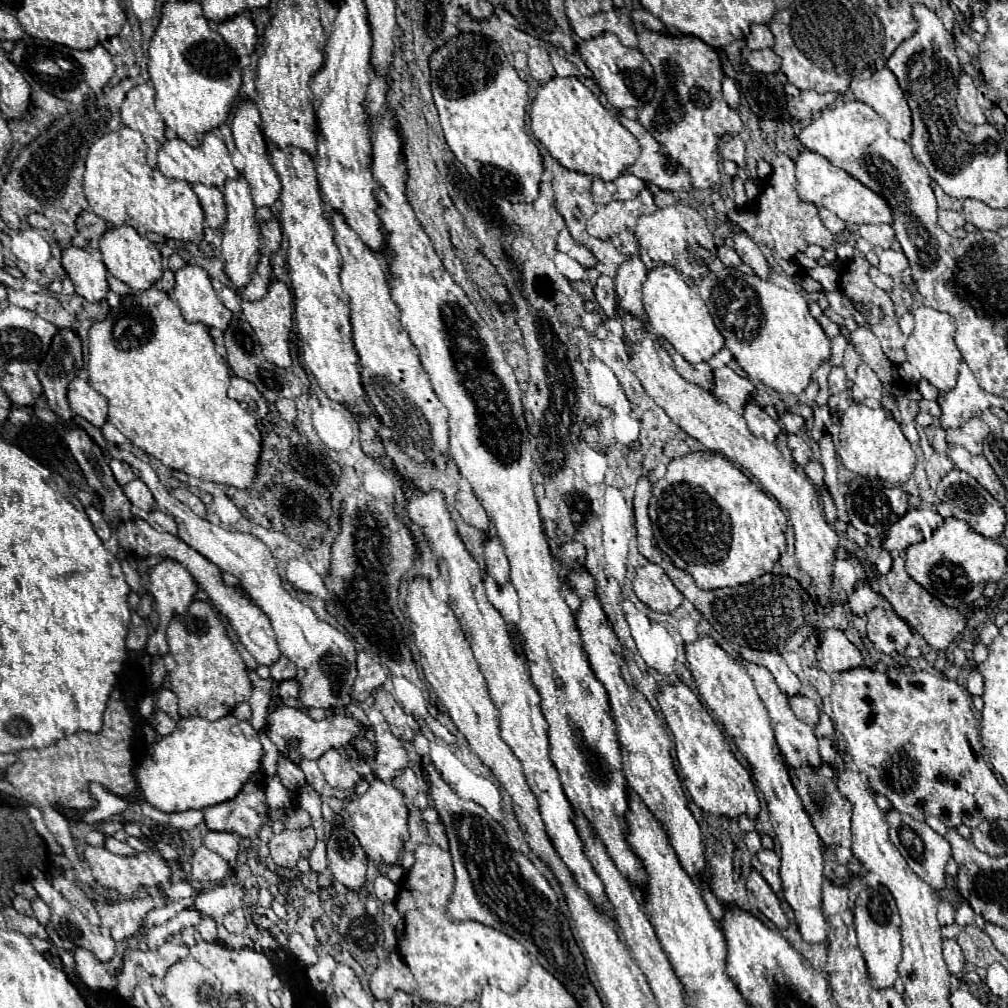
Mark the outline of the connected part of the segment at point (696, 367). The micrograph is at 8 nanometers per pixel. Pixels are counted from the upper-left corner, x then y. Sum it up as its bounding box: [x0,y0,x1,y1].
[659,338,713,390]

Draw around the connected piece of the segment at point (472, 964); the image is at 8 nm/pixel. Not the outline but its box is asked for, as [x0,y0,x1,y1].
[397,844,531,1006]

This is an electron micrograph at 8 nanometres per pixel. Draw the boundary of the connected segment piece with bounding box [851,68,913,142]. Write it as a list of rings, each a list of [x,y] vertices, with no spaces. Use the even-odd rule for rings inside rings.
[[[889,68],[875,72],[869,80],[853,80],[851,92],[859,102],[871,106],[883,120],[887,120],[893,138],[909,142],[913,132],[911,112],[897,78]]]

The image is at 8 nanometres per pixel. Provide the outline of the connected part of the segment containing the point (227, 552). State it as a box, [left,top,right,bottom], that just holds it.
[111,448,357,710]

